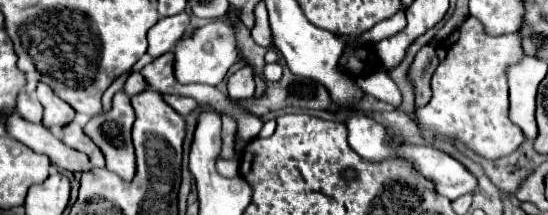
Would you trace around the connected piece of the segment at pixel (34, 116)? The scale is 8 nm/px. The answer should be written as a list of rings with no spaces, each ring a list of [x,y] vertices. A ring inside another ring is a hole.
[[[22,91],[18,95],[16,113],[22,115],[22,119],[26,119],[30,123],[40,123],[42,121],[42,105],[40,105],[40,101],[34,95],[28,95],[26,91]]]

